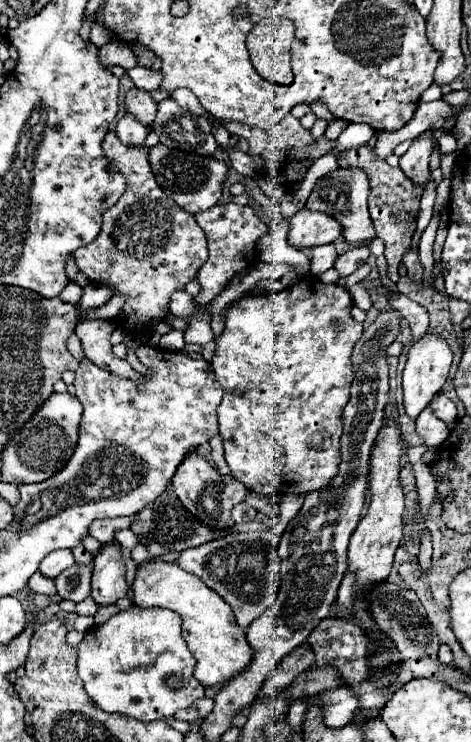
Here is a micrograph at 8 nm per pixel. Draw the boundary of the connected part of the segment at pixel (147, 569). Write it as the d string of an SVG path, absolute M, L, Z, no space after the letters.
M162 559L142 563L136 571L130 597L138 607L164 607L182 617L182 637L196 659L194 677L204 687L224 685L250 665L252 649L246 643L244 629L240 629L234 621L234 613L228 603L216 591L196 579L196 575L180 569L176 563L166 563Z

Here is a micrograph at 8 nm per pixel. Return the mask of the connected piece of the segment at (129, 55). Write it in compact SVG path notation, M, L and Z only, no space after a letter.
M114 39L112 43L100 47L98 55L100 55L100 61L102 61L104 67L120 65L120 67L124 67L124 69L128 71L128 69L136 67L136 63L138 63L138 59L136 59L136 55L132 53L132 49L130 49L126 43L120 43L118 39Z

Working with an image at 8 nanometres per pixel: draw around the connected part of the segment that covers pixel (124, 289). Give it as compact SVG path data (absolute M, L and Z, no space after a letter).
M110 131L102 141L104 155L126 177L126 193L114 207L104 211L102 231L98 237L74 251L78 269L98 285L112 287L116 293L128 295L120 313L120 323L136 337L144 337L170 311L170 295L196 277L198 269L208 259L204 231L194 215L178 207L156 183L148 161L146 147L124 147L118 135Z

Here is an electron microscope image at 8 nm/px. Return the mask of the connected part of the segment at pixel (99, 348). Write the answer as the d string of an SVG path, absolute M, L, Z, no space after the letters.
M92 319L92 321L80 323L76 327L76 335L82 343L86 359L90 359L92 363L96 363L98 367L102 367L106 371L112 371L112 373L128 377L128 379L136 379L138 373L124 359L118 359L112 353L110 335L114 329L116 329L114 319Z

